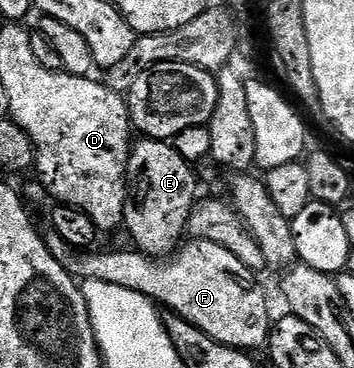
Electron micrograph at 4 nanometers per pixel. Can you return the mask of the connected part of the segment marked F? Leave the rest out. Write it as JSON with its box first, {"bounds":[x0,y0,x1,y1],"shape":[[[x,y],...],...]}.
{"bounds":[45,230,273,352],"shape":[[[53,230],[45,235],[49,253],[74,275],[76,280],[105,281],[105,285],[121,285],[133,289],[154,301],[170,314],[180,315],[185,321],[197,325],[201,333],[209,333],[213,341],[235,347],[238,351],[254,352],[254,347],[266,348],[273,326],[273,315],[267,312],[267,299],[255,288],[256,272],[249,270],[229,249],[213,245],[213,241],[191,239],[184,242],[160,267],[139,267],[138,250],[107,251],[101,255],[80,253],[70,247]]]}

